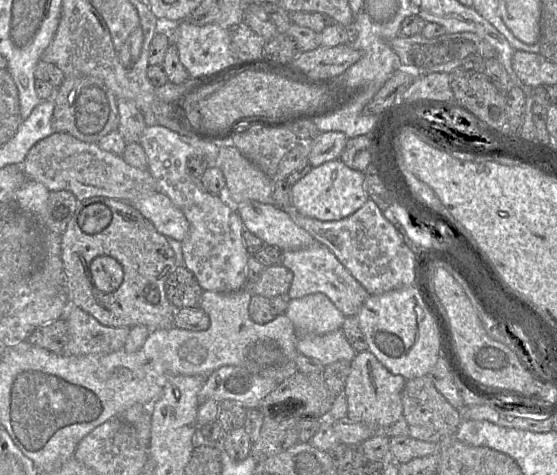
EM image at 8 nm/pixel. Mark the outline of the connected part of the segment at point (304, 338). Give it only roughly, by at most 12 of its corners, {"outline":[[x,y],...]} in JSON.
{"outline":[[342,329],[299,335],[298,354],[324,366],[357,354]]}

